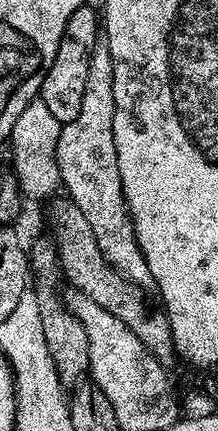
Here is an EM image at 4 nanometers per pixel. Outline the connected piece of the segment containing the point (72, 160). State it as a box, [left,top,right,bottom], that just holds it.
[58,43,153,287]

